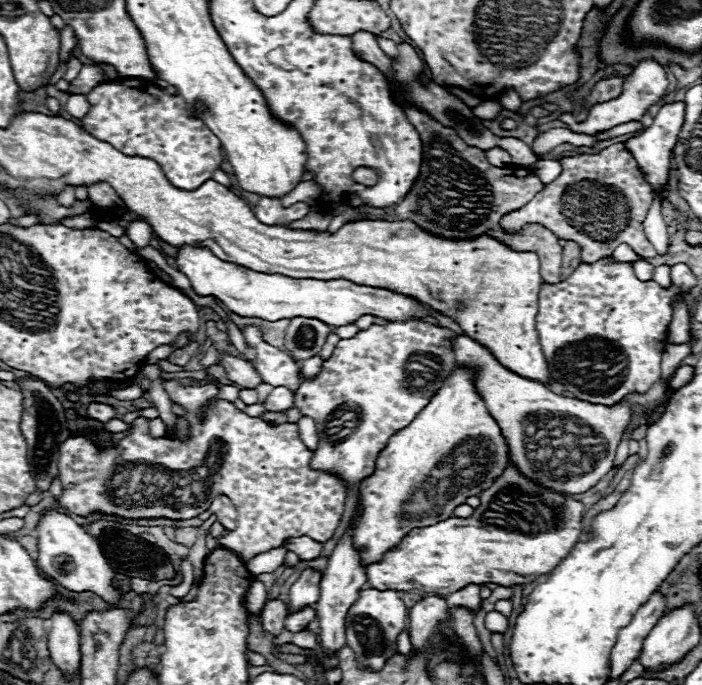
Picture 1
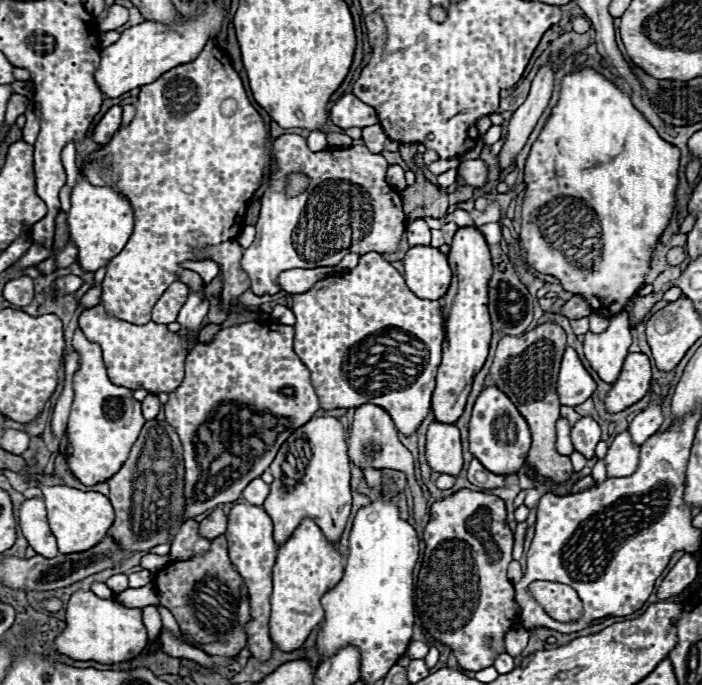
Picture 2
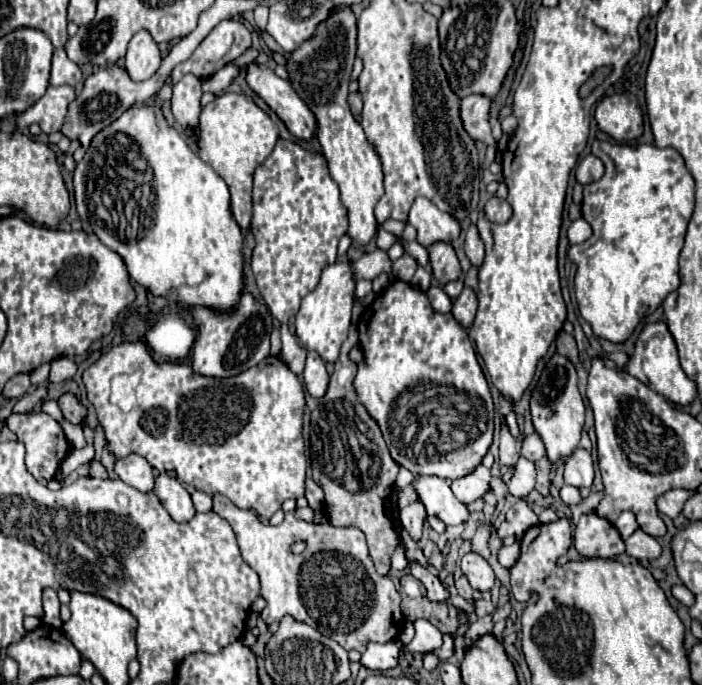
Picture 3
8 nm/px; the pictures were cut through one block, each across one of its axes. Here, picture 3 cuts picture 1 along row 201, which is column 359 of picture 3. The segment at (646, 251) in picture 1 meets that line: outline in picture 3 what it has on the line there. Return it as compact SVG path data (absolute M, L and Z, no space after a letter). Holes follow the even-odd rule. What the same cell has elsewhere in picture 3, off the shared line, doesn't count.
M214 494L212 500L214 500L212 510L230 522L244 562L250 568L254 568L260 576L260 584L262 584L260 594L268 602L260 616L266 622L270 632L276 632L280 618L290 614L296 620L302 620L302 622L314 626L324 636L336 640L342 648L358 650L358 652L364 652L368 642L388 642L400 634L400 630L404 626L404 616L400 612L400 594L390 578L380 576L374 570L374 562L368 554L368 546L366 546L364 534L360 530L336 528L330 524L308 524L308 526L304 526L304 532L302 532L302 526L300 526L300 534L306 542L306 550L298 556L292 552L292 544L298 542L298 518L296 518L294 510L286 512L282 524L272 526L272 524L262 524L256 512L234 506L222 494Z

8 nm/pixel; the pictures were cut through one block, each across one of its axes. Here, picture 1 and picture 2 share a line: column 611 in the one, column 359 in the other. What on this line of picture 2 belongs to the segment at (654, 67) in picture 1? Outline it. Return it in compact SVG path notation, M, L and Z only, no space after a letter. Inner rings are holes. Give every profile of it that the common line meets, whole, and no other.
M354 94L342 96L330 110L330 120L334 124L344 124L344 128L366 128L378 124L378 116L372 106L360 102Z

